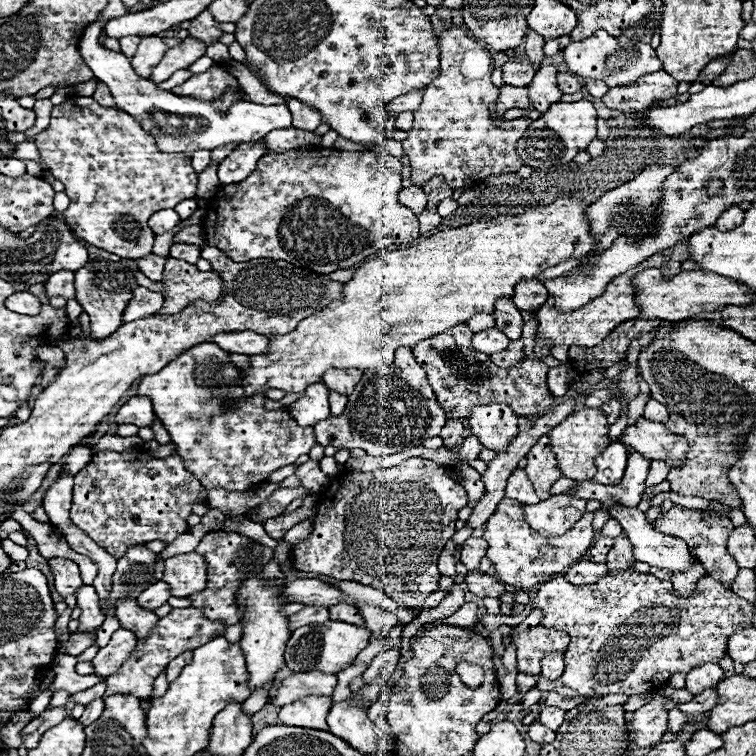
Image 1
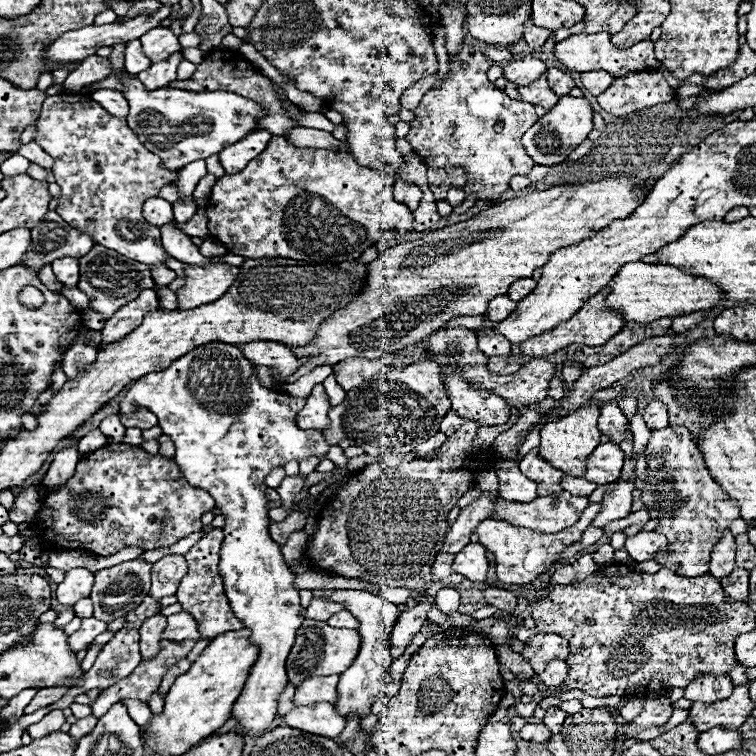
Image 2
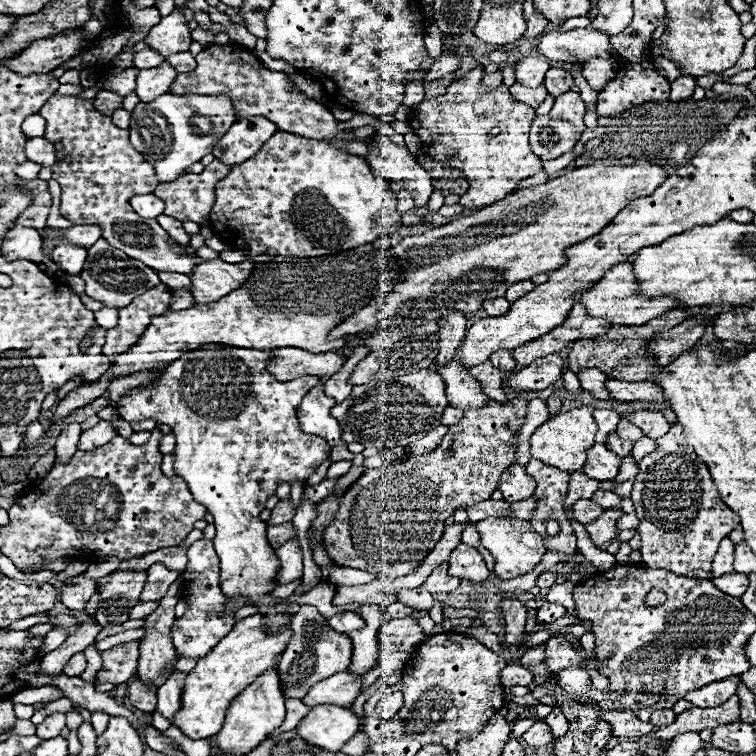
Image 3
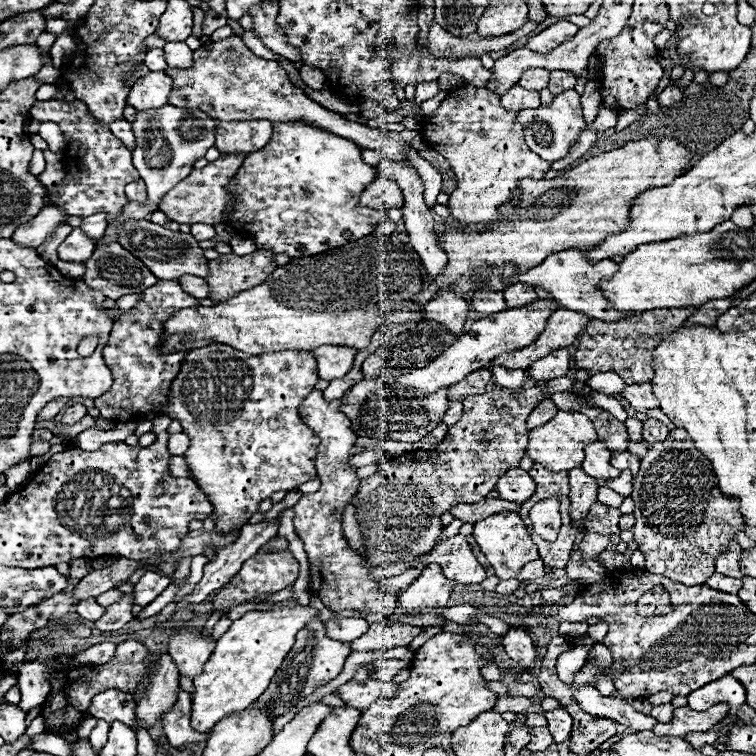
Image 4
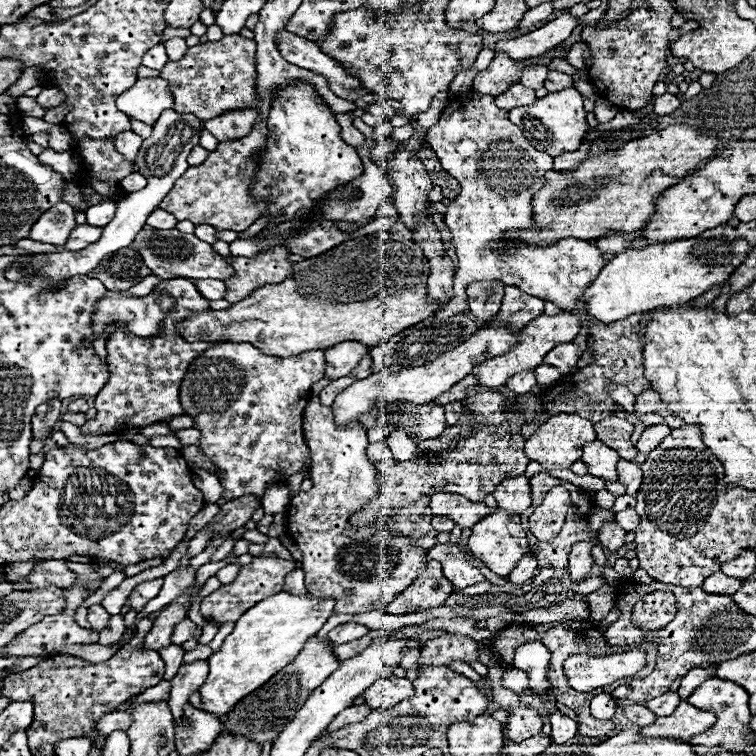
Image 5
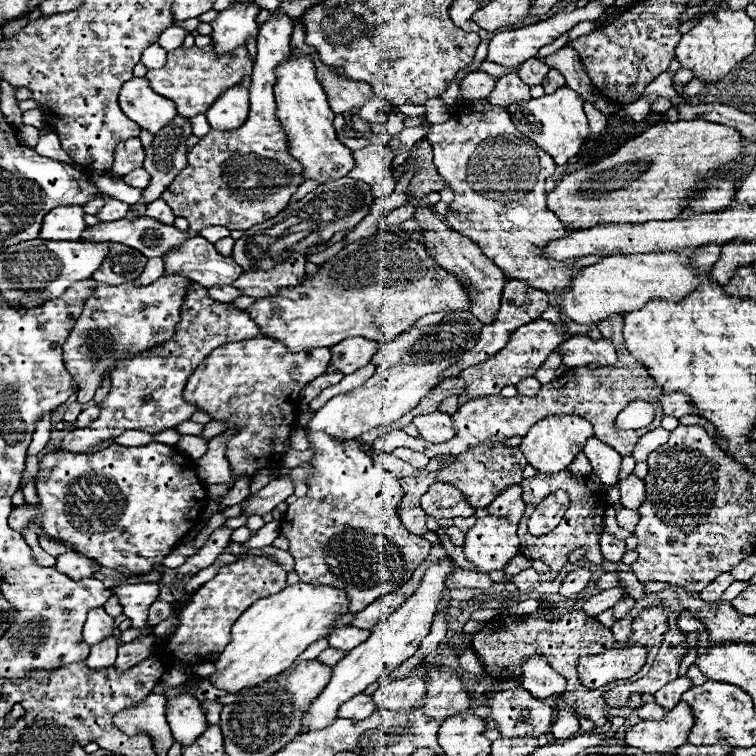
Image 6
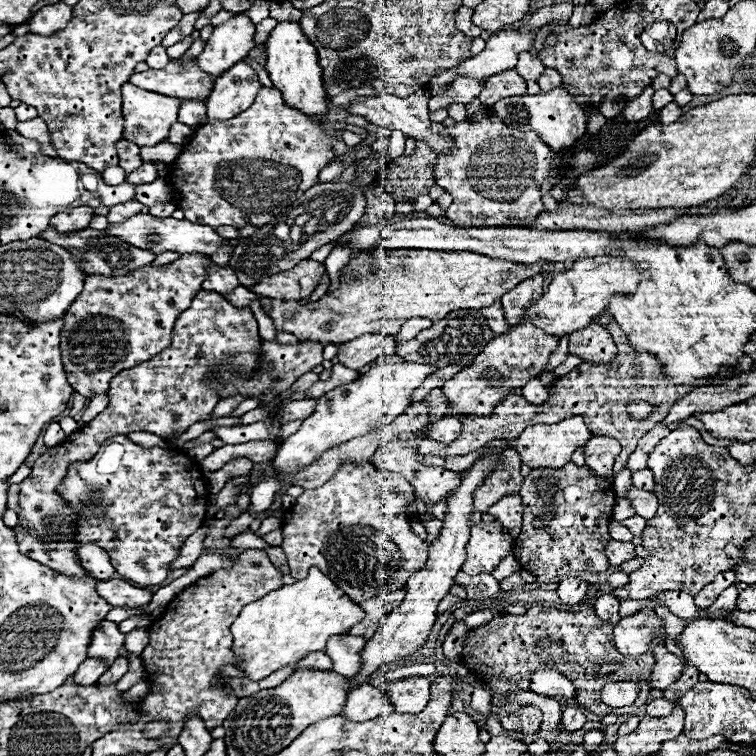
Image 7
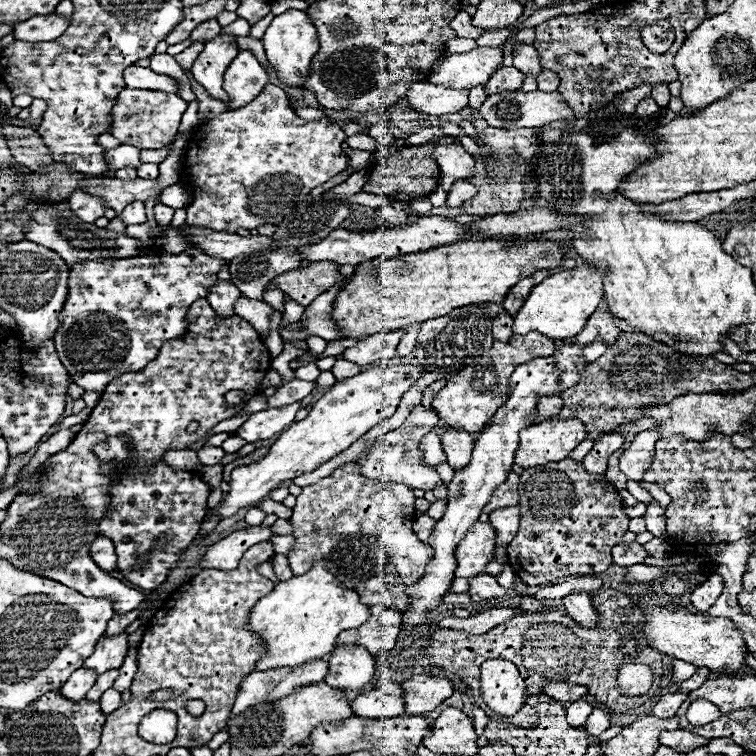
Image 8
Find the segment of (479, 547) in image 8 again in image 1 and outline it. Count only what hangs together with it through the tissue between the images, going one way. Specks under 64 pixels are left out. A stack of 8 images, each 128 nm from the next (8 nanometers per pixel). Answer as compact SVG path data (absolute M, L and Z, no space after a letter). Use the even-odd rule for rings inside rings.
M504 498L496 508L496 514L488 518L482 538L488 542L488 558L494 562L500 582L520 590L530 590L532 586L550 580L554 574L566 574L570 566L588 552L594 538L594 514L584 512L580 522L576 522L576 526L562 536L540 536L524 522L524 518L520 518L520 506L522 504L512 498Z

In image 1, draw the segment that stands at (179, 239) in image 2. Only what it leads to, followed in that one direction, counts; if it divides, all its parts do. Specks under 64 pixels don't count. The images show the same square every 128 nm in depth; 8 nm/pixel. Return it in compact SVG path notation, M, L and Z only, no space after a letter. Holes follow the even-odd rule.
M172 244L170 246L170 256L196 264L200 260L200 246L192 246L192 244Z

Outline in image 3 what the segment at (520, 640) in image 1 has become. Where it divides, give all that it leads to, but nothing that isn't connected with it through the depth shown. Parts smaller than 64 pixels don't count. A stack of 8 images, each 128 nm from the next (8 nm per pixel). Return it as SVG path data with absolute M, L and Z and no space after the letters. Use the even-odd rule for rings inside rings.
M562 636L552 638L546 644L546 662L550 672L560 672L568 666L580 666L584 658L588 658L586 652Z

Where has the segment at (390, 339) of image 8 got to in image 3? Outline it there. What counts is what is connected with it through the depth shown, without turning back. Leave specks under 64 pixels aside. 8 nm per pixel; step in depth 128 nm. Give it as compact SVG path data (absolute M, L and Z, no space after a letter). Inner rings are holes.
M276 348L276 362L268 366L276 378L286 382L288 378L298 378L300 374L316 374L316 376L332 376L342 370L346 358L336 350L312 354L302 348Z

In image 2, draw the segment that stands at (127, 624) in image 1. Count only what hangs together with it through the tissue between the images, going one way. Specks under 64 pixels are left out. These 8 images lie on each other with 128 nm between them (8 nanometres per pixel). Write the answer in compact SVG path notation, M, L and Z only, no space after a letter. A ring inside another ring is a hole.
M156 614L144 620L140 628L140 652L142 660L152 660L160 652L160 634L166 628L166 616Z

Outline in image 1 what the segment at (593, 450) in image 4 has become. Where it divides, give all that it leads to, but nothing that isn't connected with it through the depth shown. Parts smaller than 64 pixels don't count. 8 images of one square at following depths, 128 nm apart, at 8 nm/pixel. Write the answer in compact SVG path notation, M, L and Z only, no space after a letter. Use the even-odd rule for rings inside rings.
M612 442L610 446L606 446L606 450L596 458L596 476L592 478L594 482L600 482L600 484L608 484L608 486L614 486L616 482L620 482L620 478L624 476L624 470L626 470L626 458L628 458L628 452L626 452L626 446L620 444L620 442Z

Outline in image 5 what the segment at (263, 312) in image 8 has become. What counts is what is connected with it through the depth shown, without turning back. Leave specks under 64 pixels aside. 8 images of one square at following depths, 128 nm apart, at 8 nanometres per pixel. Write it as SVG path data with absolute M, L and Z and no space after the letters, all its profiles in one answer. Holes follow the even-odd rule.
M194 282L200 294L208 300L222 300L226 296L224 282Z

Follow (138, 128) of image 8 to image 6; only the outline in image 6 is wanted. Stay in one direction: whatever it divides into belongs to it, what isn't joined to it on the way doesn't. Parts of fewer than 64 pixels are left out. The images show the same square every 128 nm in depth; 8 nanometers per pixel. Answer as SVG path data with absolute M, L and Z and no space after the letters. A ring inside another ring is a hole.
M144 78L128 80L120 90L118 102L122 112L150 134L156 134L168 126L174 116L178 116L174 102L160 98L160 94L156 94Z

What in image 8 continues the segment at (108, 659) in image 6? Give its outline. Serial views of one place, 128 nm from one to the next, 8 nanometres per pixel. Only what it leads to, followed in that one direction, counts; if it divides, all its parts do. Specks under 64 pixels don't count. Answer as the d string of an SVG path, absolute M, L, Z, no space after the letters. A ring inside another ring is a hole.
M80 668L68 678L68 682L64 682L64 686L60 688L60 694L72 702L80 702L94 682L96 682L96 674L92 674L92 670Z

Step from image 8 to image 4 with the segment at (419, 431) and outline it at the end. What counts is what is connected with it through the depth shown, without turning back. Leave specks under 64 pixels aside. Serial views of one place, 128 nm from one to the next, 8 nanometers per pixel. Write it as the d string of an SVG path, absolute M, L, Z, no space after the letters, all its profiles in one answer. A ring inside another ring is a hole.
M500 498L496 500L482 500L482 502L476 502L476 504L454 504L450 514L454 514L454 518L460 518L462 522L468 522L468 524L476 524L478 520L484 520L492 514L500 514L500 512L506 512L506 510L520 510L520 506L516 506L514 502L504 502Z

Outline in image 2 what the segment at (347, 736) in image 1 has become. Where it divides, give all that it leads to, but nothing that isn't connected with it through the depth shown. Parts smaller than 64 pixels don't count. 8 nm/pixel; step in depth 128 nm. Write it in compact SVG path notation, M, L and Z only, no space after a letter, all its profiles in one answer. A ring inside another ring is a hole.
M314 590L314 596L328 596L336 602L346 602L346 608L360 620L360 628L358 628L358 634L362 640L360 652L354 658L352 666L344 674L340 674L340 702L336 702L336 708L342 716L348 716L348 714L362 716L370 712L374 698L384 690L384 684L380 682L392 664L388 634L392 632L392 626L396 618L400 616L400 610L396 608L396 604L388 602L386 598L370 594L370 592L360 592L360 590Z

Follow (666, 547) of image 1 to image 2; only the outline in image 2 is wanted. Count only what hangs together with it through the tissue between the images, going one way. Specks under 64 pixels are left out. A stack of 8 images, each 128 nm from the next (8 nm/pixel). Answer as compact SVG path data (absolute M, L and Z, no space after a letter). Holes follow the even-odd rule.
M638 532L634 538L626 540L626 550L634 562L652 560L656 552L664 550L664 534L656 532Z

